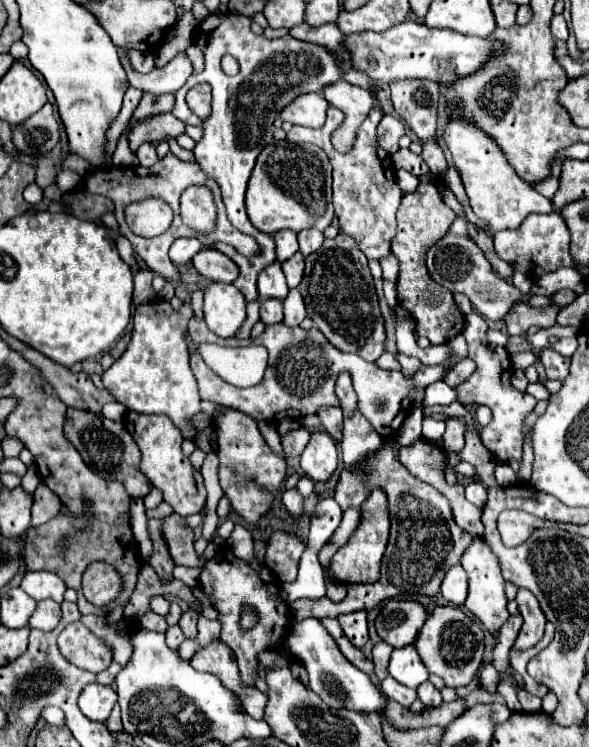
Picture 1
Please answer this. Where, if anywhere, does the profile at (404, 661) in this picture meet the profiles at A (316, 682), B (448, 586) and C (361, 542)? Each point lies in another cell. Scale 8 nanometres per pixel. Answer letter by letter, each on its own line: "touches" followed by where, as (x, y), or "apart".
A: apart
B: apart
C: apart

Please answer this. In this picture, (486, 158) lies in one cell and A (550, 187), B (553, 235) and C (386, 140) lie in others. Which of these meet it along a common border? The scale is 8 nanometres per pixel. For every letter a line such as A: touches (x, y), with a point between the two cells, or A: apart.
A: touches (540, 193)
B: touches (522, 221)
C: apart

